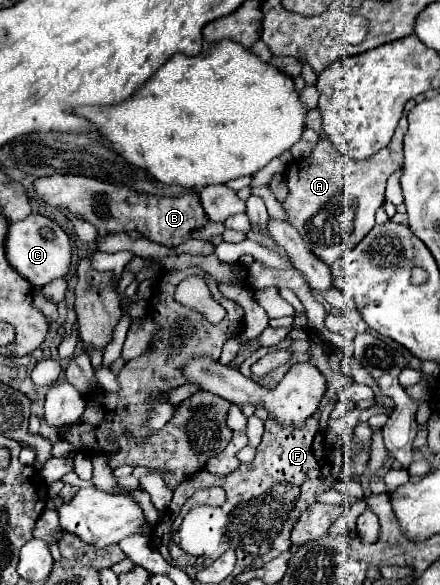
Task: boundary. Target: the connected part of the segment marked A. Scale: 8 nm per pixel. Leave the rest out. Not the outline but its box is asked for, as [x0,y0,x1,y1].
[283,100,415,266]

